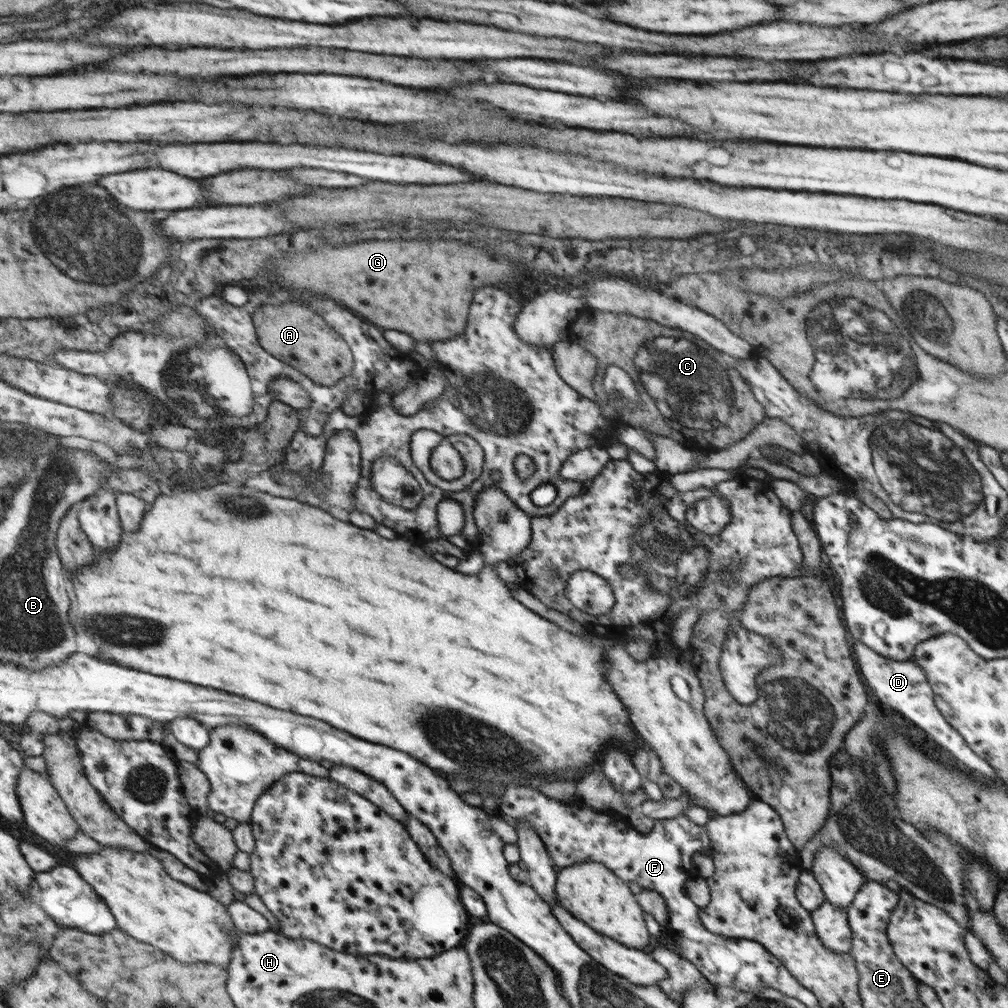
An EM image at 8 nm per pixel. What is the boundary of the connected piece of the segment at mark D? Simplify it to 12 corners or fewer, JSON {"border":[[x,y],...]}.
{"border":[[855,641],[874,702],[927,732],[977,774],[995,778],[935,708],[923,671]]}

